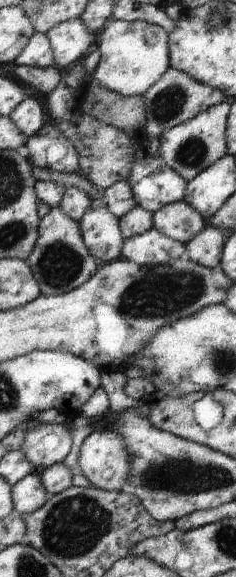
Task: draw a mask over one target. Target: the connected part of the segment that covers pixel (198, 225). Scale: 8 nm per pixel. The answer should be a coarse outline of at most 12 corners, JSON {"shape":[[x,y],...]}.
{"shape":[[185,200],[153,214],[154,228],[186,244],[207,223]]}

